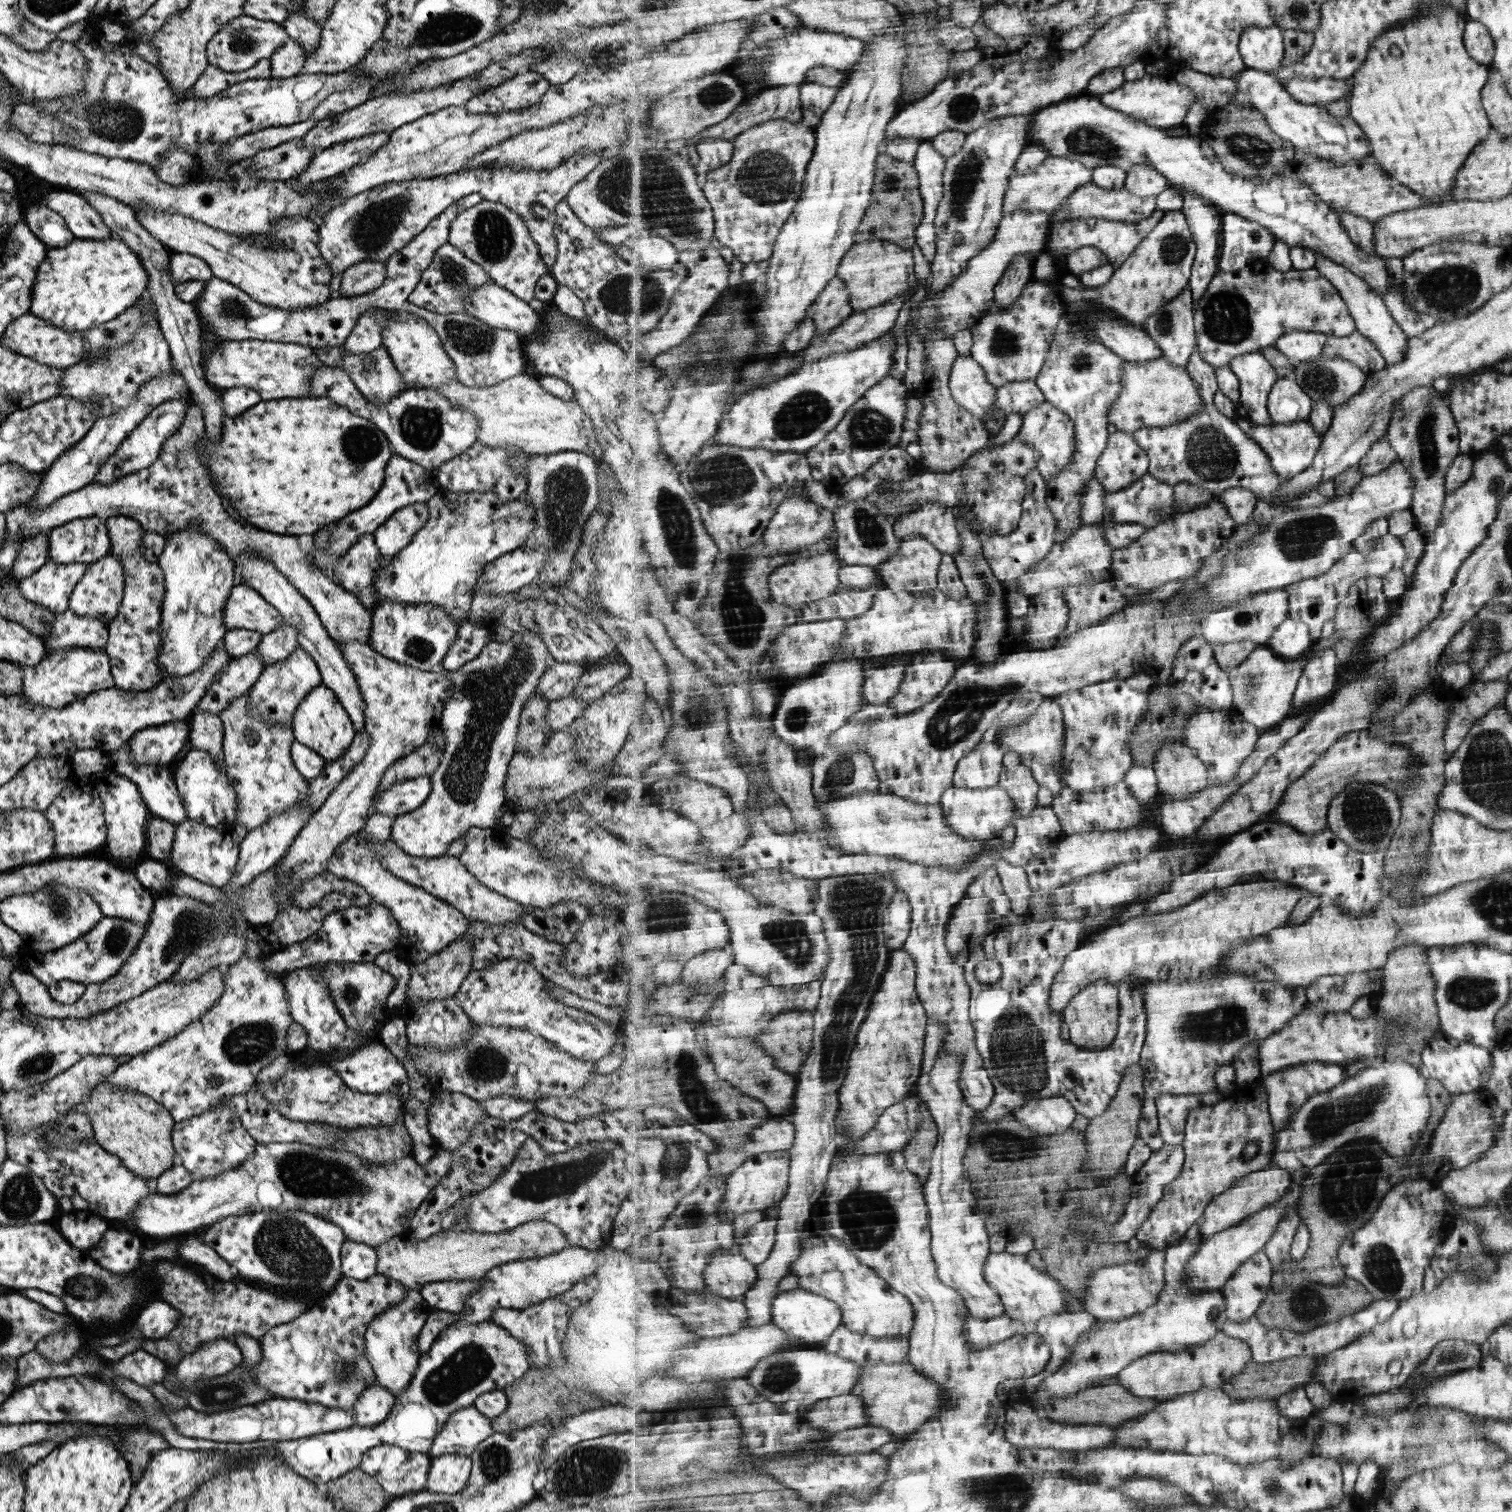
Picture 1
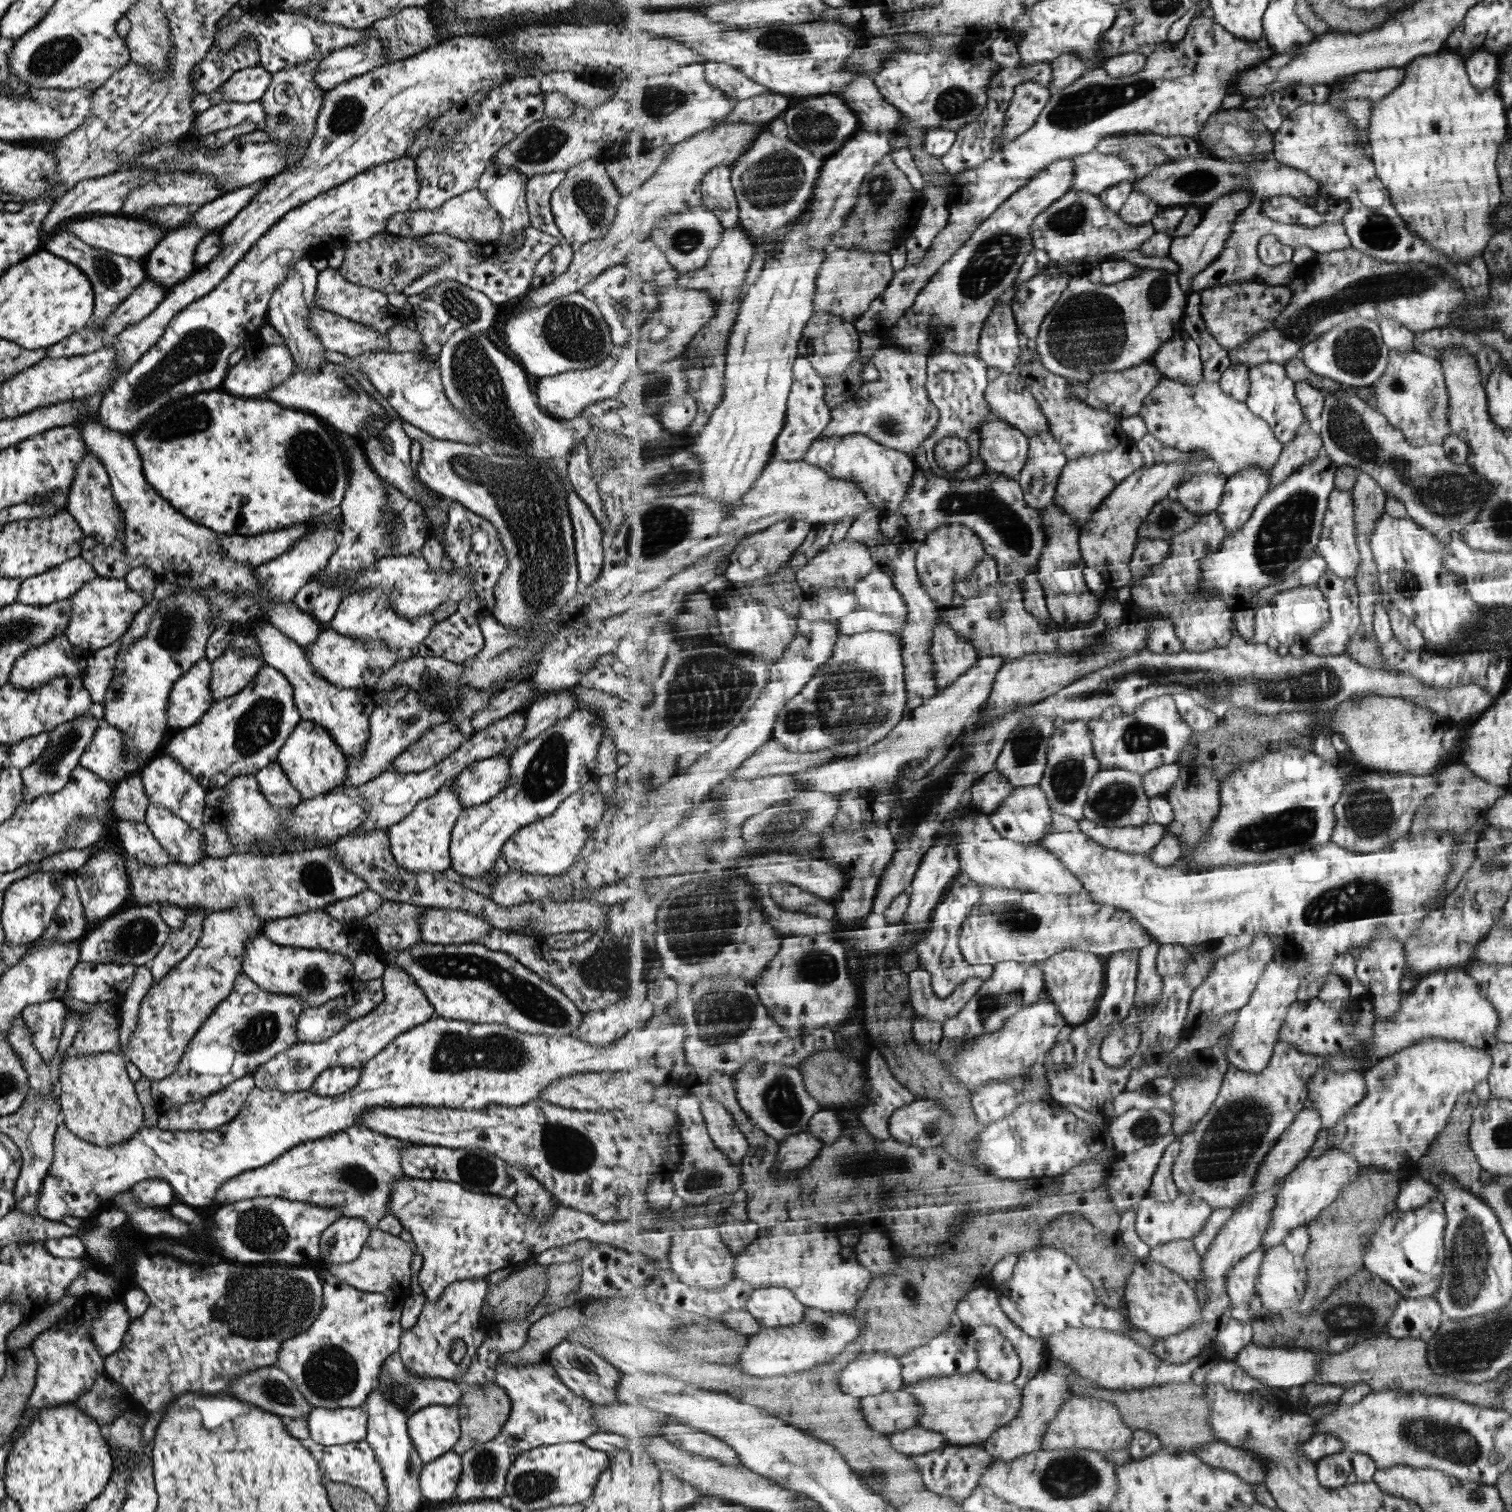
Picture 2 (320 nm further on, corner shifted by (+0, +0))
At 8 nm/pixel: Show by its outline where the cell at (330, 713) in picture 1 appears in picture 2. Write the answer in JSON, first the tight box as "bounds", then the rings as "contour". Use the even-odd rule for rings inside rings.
{"bounds":[275,720,347,801],"contour":[[[300,720],[295,725],[279,748],[275,761],[285,773],[289,784],[299,793],[301,801],[331,792],[342,785],[347,767],[328,731],[310,720]]]}

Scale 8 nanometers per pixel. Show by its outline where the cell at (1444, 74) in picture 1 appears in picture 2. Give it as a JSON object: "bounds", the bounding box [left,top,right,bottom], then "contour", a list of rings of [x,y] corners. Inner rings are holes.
{"bounds":[1369,48,1505,266],"contour":[[[1444,48],[1439,53],[1425,55],[1416,58],[1405,68],[1408,75],[1405,77],[1403,84],[1398,89],[1393,90],[1389,96],[1381,100],[1374,101],[1374,114],[1372,114],[1371,126],[1369,129],[1371,155],[1376,164],[1379,179],[1390,190],[1390,197],[1397,206],[1399,214],[1407,220],[1407,226],[1419,234],[1419,238],[1427,238],[1431,246],[1444,252],[1454,264],[1465,266],[1469,264],[1476,256],[1482,254],[1482,250],[1489,244],[1490,238],[1495,233],[1494,220],[1496,220],[1496,210],[1502,200],[1501,180],[1498,178],[1497,164],[1498,148],[1505,140],[1505,117],[1503,104],[1495,96],[1493,87],[1478,90],[1471,82],[1470,74],[1466,67],[1466,57],[1450,48]]]}

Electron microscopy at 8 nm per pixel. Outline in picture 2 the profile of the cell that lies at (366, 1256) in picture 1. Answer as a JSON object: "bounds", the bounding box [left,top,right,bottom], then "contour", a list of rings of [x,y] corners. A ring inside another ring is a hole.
{"bounds":[319,1217,370,1264],"contour":[[[339,1217],[319,1237],[320,1261],[341,1264],[355,1260],[370,1229],[362,1218]]]}

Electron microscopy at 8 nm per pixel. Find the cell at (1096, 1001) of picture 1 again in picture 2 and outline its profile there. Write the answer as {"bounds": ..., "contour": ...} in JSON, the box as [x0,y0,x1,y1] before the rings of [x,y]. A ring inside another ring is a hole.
{"bounds":[1042,949,1106,1025],"contour":[[[1069,949],[1050,956],[1043,962],[1042,969],[1046,978],[1047,993],[1059,1006],[1069,1025],[1083,1025],[1091,1020],[1106,989],[1105,966],[1099,960],[1099,955]]]}

